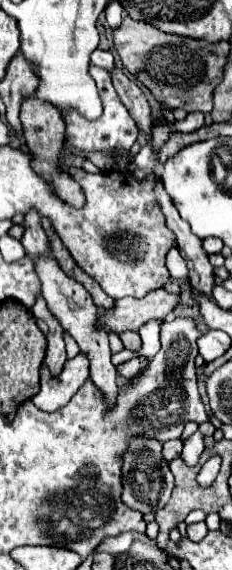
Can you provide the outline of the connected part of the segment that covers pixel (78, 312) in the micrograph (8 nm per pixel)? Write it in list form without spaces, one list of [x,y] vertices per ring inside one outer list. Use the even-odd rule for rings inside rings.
[[[30,256],[30,260],[34,262],[34,270],[42,282],[42,296],[50,308],[50,312],[58,318],[58,322],[62,324],[64,330],[68,330],[72,334],[72,338],[78,342],[80,350],[86,352],[86,356],[90,356],[90,378],[94,380],[94,384],[98,384],[98,388],[104,392],[106,402],[112,406],[118,394],[118,372],[110,362],[110,348],[108,348],[108,334],[98,332],[94,328],[94,320],[98,318],[98,308],[94,306],[90,294],[84,290],[84,286],[72,278],[68,278],[62,268],[54,262],[54,258],[50,256]]]

